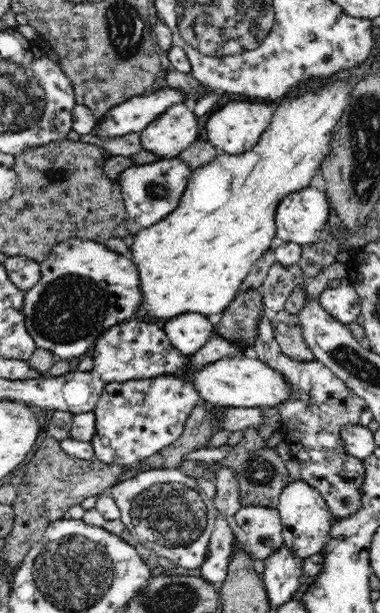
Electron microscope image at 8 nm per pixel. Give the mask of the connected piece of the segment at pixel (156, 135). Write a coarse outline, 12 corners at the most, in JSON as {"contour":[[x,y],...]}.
{"contour":[[188,102],[167,108],[140,132],[142,148],[179,157],[198,140]]}

